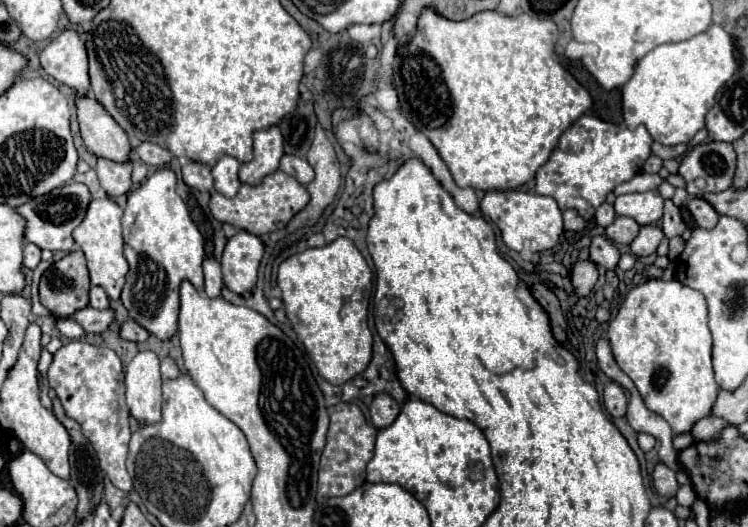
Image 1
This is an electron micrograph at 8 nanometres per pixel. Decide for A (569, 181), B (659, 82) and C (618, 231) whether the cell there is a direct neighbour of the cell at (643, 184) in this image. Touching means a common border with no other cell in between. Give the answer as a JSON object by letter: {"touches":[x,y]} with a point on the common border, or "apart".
{"A":{"touches":[627,180]},"B":"apart","C":"apart"}

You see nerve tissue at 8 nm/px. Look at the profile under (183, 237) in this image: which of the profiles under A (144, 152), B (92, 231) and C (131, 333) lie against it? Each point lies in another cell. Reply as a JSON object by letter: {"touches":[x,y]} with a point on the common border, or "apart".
{"A":{"touches":[163,166]},"B":{"touches":[123,256]},"C":{"touches":[142,326]}}

